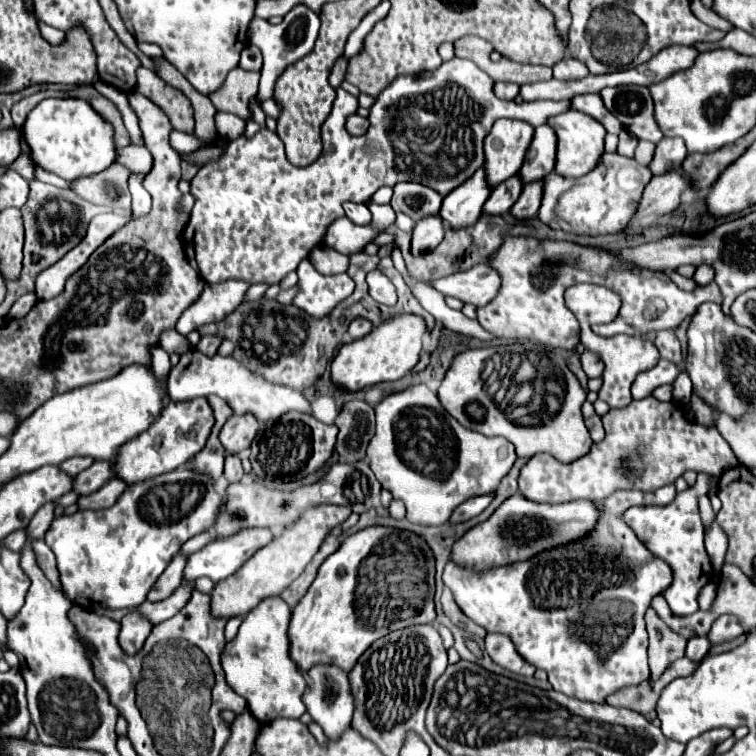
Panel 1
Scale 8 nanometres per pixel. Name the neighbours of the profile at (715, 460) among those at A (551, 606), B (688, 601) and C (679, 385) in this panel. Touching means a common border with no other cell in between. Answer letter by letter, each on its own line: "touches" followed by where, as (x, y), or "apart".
A: touches (635, 489)
B: touches (709, 473)
C: touches (679, 402)

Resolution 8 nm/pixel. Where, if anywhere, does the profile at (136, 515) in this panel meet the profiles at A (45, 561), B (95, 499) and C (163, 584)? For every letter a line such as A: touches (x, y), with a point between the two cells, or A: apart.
A: touches (55, 562)
B: touches (106, 507)
C: touches (160, 576)

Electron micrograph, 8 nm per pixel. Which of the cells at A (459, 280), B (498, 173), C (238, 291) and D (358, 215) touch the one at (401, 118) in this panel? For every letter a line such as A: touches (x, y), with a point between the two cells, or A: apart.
A: apart
B: touches (491, 129)
C: touches (229, 280)
D: touches (353, 202)

